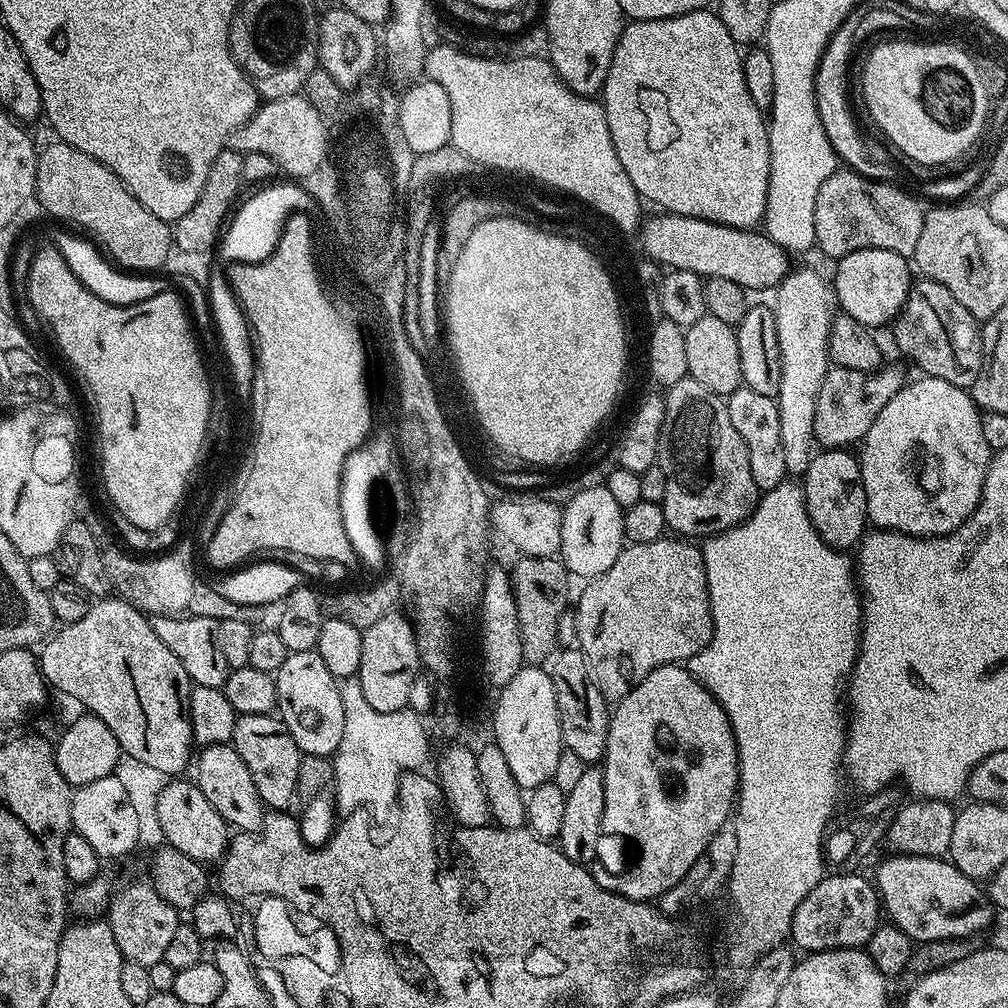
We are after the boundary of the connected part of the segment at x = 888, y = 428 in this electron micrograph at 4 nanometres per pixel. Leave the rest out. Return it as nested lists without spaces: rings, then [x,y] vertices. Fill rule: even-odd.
[[[923,375],[918,378],[914,382],[905,383],[898,394],[888,401],[861,441],[860,450],[862,452],[859,452],[858,459],[862,470],[863,489],[866,490],[867,514],[869,523],[881,531],[906,533],[908,536],[945,536],[945,534],[952,533],[954,529],[957,529],[977,508],[977,504],[981,500],[982,486],[985,485],[985,476],[988,473],[992,449],[986,442],[986,438],[983,437],[981,409],[977,408],[967,389],[954,386],[953,383],[946,382],[945,379],[933,376]]]

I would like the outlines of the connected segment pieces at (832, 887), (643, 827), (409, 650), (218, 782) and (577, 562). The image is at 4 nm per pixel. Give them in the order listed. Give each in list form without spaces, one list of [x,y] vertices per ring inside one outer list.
[[[860,874],[835,875],[825,875],[824,879],[818,882],[818,886],[814,886],[814,890],[810,890],[810,894],[806,894],[806,898],[802,898],[792,919],[791,943],[797,949],[799,949],[798,947],[804,948],[805,953],[825,952],[835,948],[864,948],[874,934],[874,930],[882,923],[882,905],[873,881],[871,879],[863,880]]]
[[[667,664],[662,666],[658,670],[654,670],[650,674],[646,674],[646,678],[642,678],[642,682],[638,682],[638,686],[634,686],[634,690],[630,690],[630,694],[626,694],[621,700],[615,701],[614,707],[610,712],[610,719],[608,721],[608,737],[606,738],[606,750],[604,751],[604,759],[602,761],[602,771],[604,773],[604,789],[606,790],[606,802],[604,803],[604,809],[602,810],[602,830],[600,831],[601,837],[607,838],[608,836],[612,840],[625,840],[626,843],[632,844],[632,848],[616,848],[613,852],[605,851],[603,855],[599,857],[598,864],[604,867],[604,872],[597,871],[595,878],[602,887],[607,888],[610,892],[617,892],[619,896],[625,896],[631,900],[643,900],[645,902],[652,902],[663,895],[664,892],[670,890],[671,887],[677,886],[685,877],[686,872],[690,870],[690,866],[700,862],[701,857],[708,851],[708,843],[716,836],[716,831],[723,826],[724,823],[729,823],[730,817],[734,812],[734,805],[738,799],[738,785],[740,783],[740,759],[736,753],[736,739],[732,733],[732,727],[728,721],[728,715],[722,710],[722,706],[716,701],[714,696],[711,696],[706,689],[700,685],[699,682],[692,676],[692,673],[688,671],[687,667],[681,666],[680,664]]]
[[[396,610],[378,618],[374,626],[363,629],[362,662],[358,678],[362,682],[362,694],[374,710],[397,712],[409,707],[410,690],[421,671],[418,646],[415,644],[413,621],[406,615],[399,616]]]
[[[231,743],[210,744],[199,749],[194,768],[195,764],[194,783],[202,790],[202,794],[206,794],[206,802],[210,802],[210,806],[214,806],[214,810],[218,810],[218,814],[222,814],[222,818],[233,829],[259,833],[266,809],[258,798],[258,790],[254,790],[254,781],[250,779],[250,770],[246,770],[246,762],[238,758],[238,750],[234,750]]]
[[[607,486],[583,490],[563,505],[562,542],[558,556],[573,577],[591,578],[606,574],[625,547],[624,509],[618,506]]]

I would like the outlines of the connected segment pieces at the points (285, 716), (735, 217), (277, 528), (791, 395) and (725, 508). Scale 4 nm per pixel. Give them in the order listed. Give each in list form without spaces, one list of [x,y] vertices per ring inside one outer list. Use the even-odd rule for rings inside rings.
[[[314,650],[310,652],[289,652],[286,662],[275,672],[276,678],[276,712],[290,734],[294,734],[294,742],[298,742],[301,753],[306,756],[333,757],[338,750],[338,742],[342,742],[342,694],[340,684],[335,676],[326,670],[326,662]]]
[[[701,10],[687,12],[674,18],[634,20],[625,23],[602,89],[602,103],[606,122],[610,126],[610,138],[614,142],[614,150],[618,154],[618,162],[622,162],[622,170],[626,170],[626,178],[630,178],[630,182],[636,187],[637,194],[647,203],[649,200],[650,203],[657,204],[660,207],[657,209],[668,214],[693,216],[715,224],[725,224],[731,228],[752,230],[763,221],[768,198],[768,183],[770,182],[770,142],[768,141],[766,116],[754,102],[754,98],[750,98],[750,90],[746,90],[741,45],[736,44],[734,38],[730,38],[730,30],[726,30],[726,26],[720,21],[720,17],[715,11]]]
[[[303,211],[293,212],[285,222],[281,236],[278,238],[275,252],[270,253],[265,260],[252,263],[229,263],[226,268],[228,287],[242,307],[247,323],[254,333],[254,352],[258,357],[258,380],[264,383],[264,405],[258,413],[258,427],[255,429],[255,444],[250,451],[252,469],[244,480],[244,485],[231,497],[227,512],[221,518],[213,537],[206,543],[208,560],[218,570],[232,570],[243,565],[247,556],[263,554],[266,550],[290,550],[294,554],[306,554],[306,558],[322,558],[330,562],[342,562],[352,566],[357,563],[356,550],[352,548],[350,538],[347,537],[346,526],[340,516],[340,484],[341,472],[347,456],[361,443],[367,440],[373,429],[372,403],[365,403],[366,396],[357,385],[359,379],[359,359],[350,349],[352,346],[348,328],[340,320],[333,319],[334,309],[328,308],[324,296],[320,296],[320,288],[316,284],[316,276],[312,276],[312,260],[308,260],[308,224],[313,221],[311,215]]]
[[[808,268],[793,269],[777,285],[776,304],[772,309],[778,326],[779,354],[782,358],[782,382],[776,395],[781,423],[782,450],[791,477],[803,477],[816,452],[814,414],[818,394],[830,367],[829,336],[838,314],[835,287],[823,276]]]
[[[685,378],[667,389],[656,458],[662,474],[666,474],[666,498],[663,502],[666,522],[671,531],[676,531],[673,533],[677,537],[707,538],[730,530],[755,510],[756,501],[762,495],[754,482],[754,474],[750,474],[750,454],[746,450],[746,442],[742,442],[742,434],[738,434],[738,430],[734,430],[734,422],[730,422],[727,399],[706,390],[706,386],[697,380]]]

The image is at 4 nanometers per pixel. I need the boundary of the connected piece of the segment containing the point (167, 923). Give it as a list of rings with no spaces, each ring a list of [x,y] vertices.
[[[140,880],[125,888],[115,889],[112,899],[108,901],[106,919],[110,930],[114,930],[114,942],[118,942],[118,950],[125,961],[138,962],[147,968],[164,959],[166,946],[182,922],[181,913],[165,902],[151,883],[144,881],[143,884]]]

